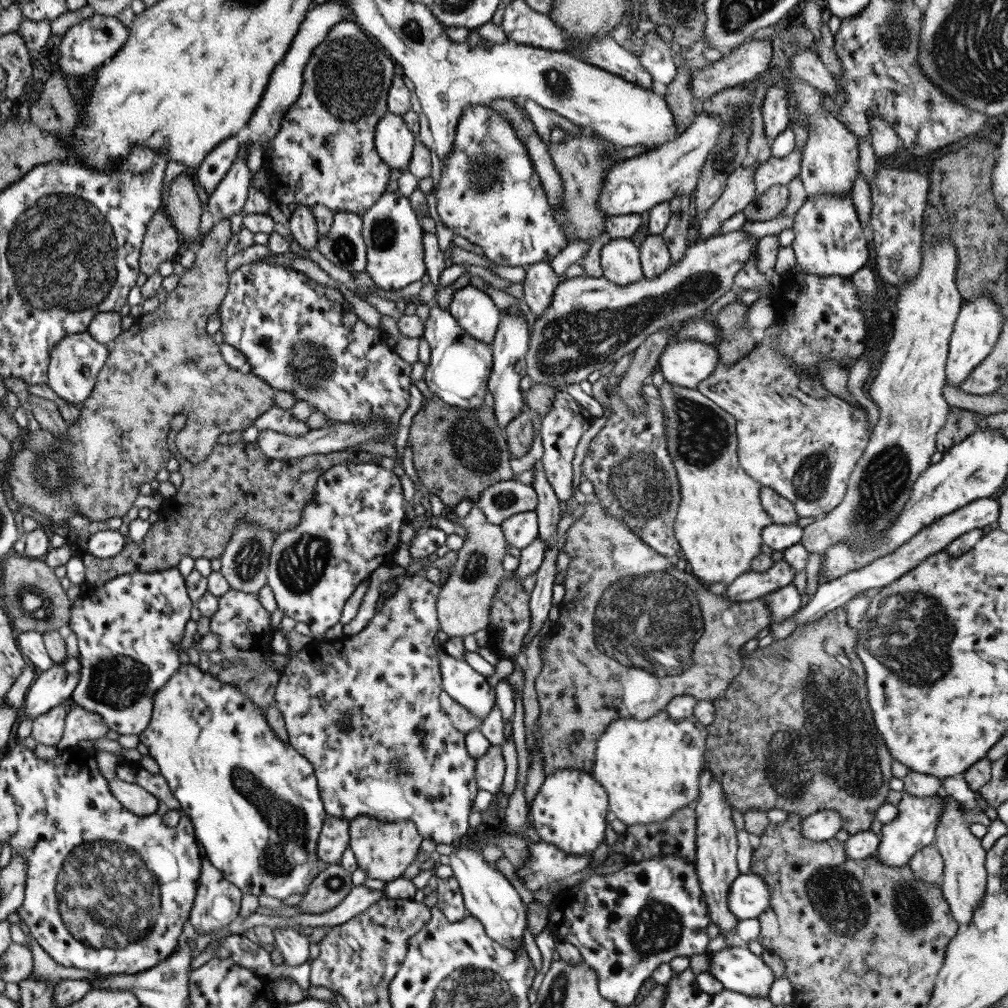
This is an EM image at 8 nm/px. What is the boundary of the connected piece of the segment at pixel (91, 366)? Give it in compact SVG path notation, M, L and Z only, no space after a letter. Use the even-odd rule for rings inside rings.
M88 332L64 336L50 350L48 364L48 385L62 400L68 400L76 407L82 406L94 390L98 373L102 370L110 354L110 344L102 344L94 340Z

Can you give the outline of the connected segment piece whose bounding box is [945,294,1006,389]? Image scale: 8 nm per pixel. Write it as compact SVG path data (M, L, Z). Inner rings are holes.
M980 294L974 300L964 301L949 340L945 384L960 389L960 384L990 354L992 347L998 342L1005 320L990 296Z

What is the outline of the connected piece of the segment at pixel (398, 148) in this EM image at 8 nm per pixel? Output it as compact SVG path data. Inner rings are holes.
M388 112L376 124L375 147L391 170L405 170L412 158L416 135L408 129L402 115Z

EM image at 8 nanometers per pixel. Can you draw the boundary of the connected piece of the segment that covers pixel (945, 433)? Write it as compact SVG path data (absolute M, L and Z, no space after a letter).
M955 407L950 410L947 424L942 426L938 432L936 448L942 453L948 452L955 444L964 440L970 433L977 429L976 412L972 410Z

